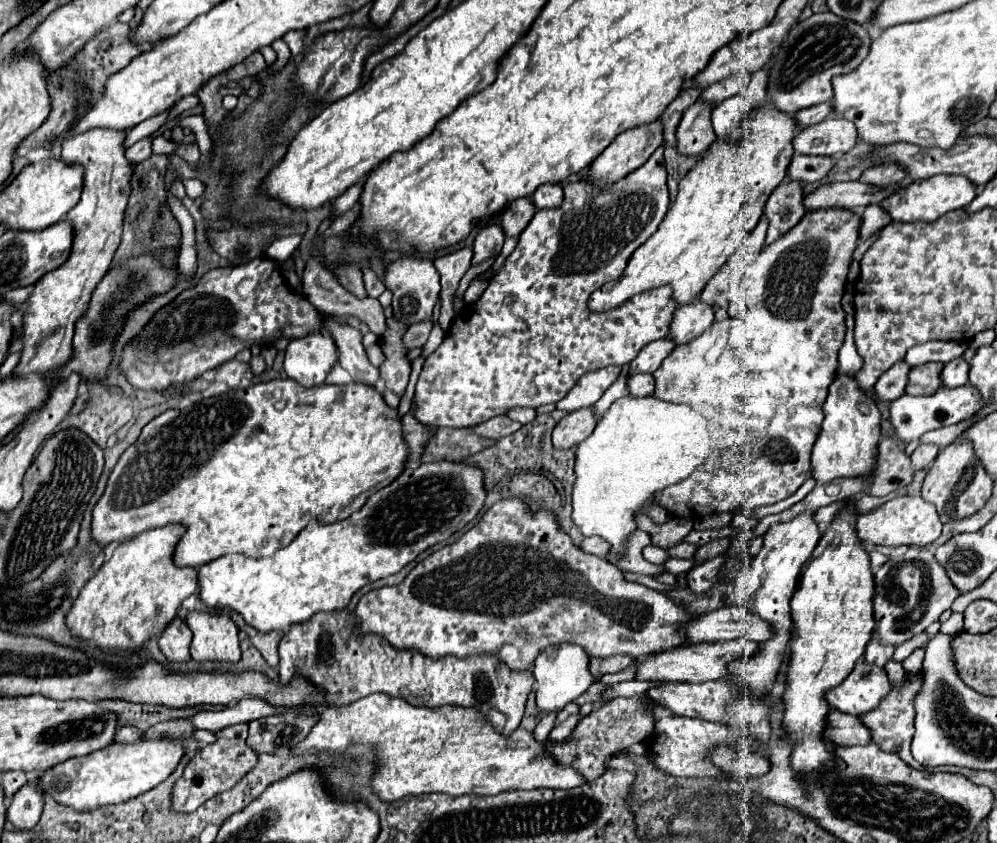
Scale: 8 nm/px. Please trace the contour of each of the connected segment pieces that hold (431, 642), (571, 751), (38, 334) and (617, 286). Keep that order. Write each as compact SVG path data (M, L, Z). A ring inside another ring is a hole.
M507 498L507 500L499 500L495 502L481 518L479 522L467 530L459 540L455 540L453 544L447 544L439 550L435 550L433 554L429 554L425 560L421 560L409 574L407 578L397 584L397 586L383 586L377 590L367 592L355 612L353 618L359 624L359 632L365 634L377 634L383 636L391 646L399 648L399 650L417 650L429 658L445 658L445 656L457 656L457 658L467 658L467 656L481 656L481 654L491 654L497 656L503 664L507 664L513 672L525 672L533 668L535 658L539 656L539 652L543 652L543 648L555 646L555 644L579 644L587 656L599 656L599 658L607 658L607 656L617 656L617 654L627 654L627 656L643 656L643 654L653 654L653 652L661 652L661 650L669 650L675 646L683 644L683 638L675 632L679 624L687 622L689 614L681 608L677 608L665 594L651 590L643 584L637 582L629 582L625 580L623 572L611 564L605 558L593 556L583 552L579 546L573 544L573 540L567 536L567 532L563 532L559 520L555 518L555 514L549 512L549 508L539 508L539 510L531 510L525 498Z
M633 696L633 698L615 698L605 702L601 708L593 710L589 716L583 716L575 730L571 732L569 740L561 742L549 742L545 746L545 752L551 754L551 758L561 764L561 766L571 766L575 768L581 776L585 776L587 782L595 780L605 772L605 760L609 756L615 756L617 752L625 752L631 748L635 742L645 742L653 734L653 716L647 710L647 702L643 696Z
M89 130L77 136L63 140L61 160L65 164L81 164L85 168L83 192L79 204L65 216L73 226L73 246L67 262L59 268L43 274L31 296L27 298L27 308L23 312L23 334L21 334L21 360L15 366L15 376L39 374L55 376L67 366L73 356L73 336L75 324L87 312L91 304L93 290L99 280L107 274L111 258L121 242L123 212L129 200L131 190L131 172L133 166L123 156L123 138L125 132L115 130Z
M765 104L749 114L747 140L733 146L717 138L679 182L677 200L669 208L659 230L631 256L623 276L603 284L589 296L587 304L591 312L619 308L631 296L661 286L673 288L671 298L677 306L695 302L707 282L757 226L769 194L781 184L787 164L791 162L795 128L793 116Z

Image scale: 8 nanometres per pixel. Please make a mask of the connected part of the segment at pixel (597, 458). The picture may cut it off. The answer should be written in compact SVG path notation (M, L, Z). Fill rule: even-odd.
M625 396L607 410L603 420L595 426L593 434L577 446L575 458L577 480L573 486L571 518L585 536L597 534L611 542L611 550L621 552L623 542L637 528L633 514L639 512L643 504L651 502L655 492L681 482L685 476L689 476L701 466L701 460L707 458L707 454L699 454L699 412L689 408L687 404L665 402L655 396L637 400Z

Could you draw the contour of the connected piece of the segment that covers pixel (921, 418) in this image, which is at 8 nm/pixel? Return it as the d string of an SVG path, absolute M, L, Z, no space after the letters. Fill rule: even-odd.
M965 384L959 388L939 388L931 396L907 396L907 394L903 394L901 398L893 400L889 406L891 424L895 428L897 438L903 440L905 444L909 444L913 440L919 440L929 430L967 420L971 414L975 414L981 408L979 400L981 400L979 392L975 392L975 388L971 384Z

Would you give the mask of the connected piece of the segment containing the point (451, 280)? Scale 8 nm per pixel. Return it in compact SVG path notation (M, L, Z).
M461 248L457 252L451 252L451 254L435 260L435 268L441 274L441 286L443 286L438 322L444 332L449 330L455 319L456 313L453 310L455 290L459 286L459 280L465 276L465 272L471 266L471 256L473 256L471 248Z

